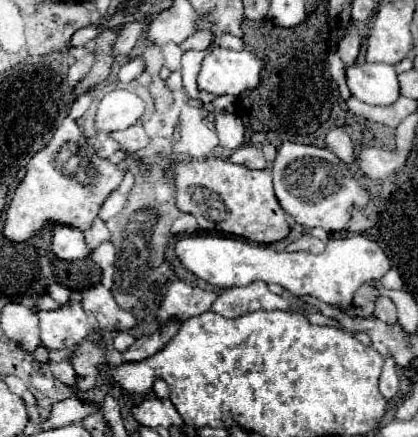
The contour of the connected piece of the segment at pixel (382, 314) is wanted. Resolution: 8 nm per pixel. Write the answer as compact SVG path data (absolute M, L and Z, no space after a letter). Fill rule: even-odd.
M380 296L380 298L376 300L376 312L374 312L374 316L376 316L378 320L386 322L386 324L396 324L396 320L398 320L398 316L396 316L396 306L392 304L390 298L384 298L384 296Z

